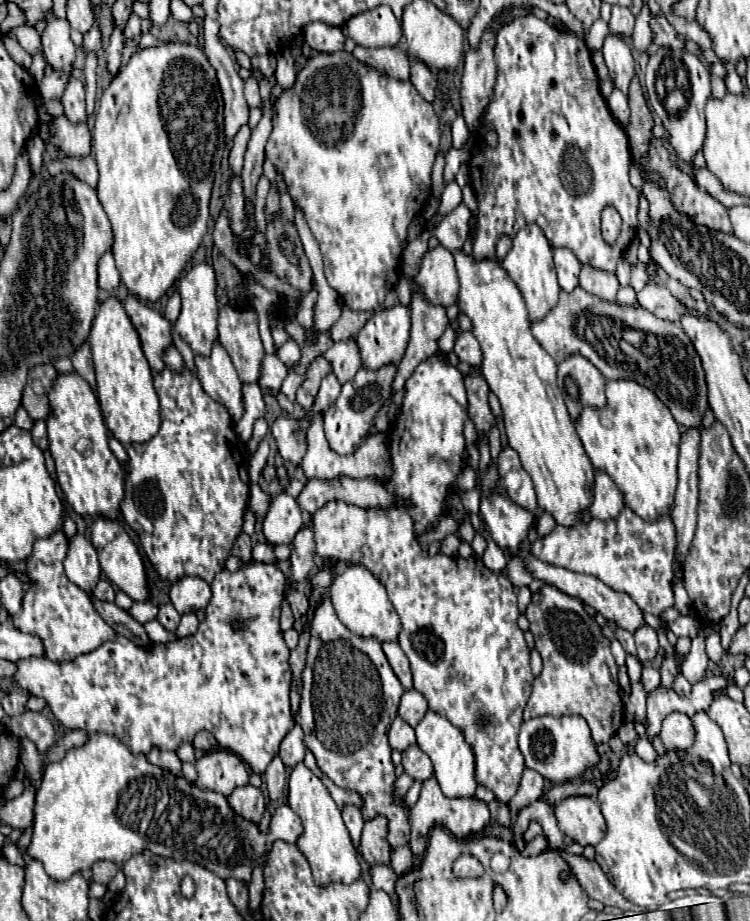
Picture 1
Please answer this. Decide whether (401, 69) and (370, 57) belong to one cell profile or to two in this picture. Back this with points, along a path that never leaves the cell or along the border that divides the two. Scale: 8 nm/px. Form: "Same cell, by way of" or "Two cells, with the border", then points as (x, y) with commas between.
Same cell, by way of (385, 63)

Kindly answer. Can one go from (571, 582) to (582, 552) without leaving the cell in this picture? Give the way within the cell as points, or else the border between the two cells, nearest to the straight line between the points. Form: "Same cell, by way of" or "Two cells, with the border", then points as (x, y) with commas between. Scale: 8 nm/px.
Two cells, with the border (538, 558), (540, 561), (544, 561), (545, 564), (564, 567), (564, 569), (569, 569), (576, 573), (593, 575), (611, 589)

